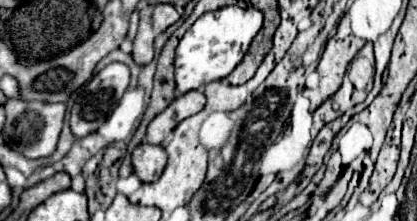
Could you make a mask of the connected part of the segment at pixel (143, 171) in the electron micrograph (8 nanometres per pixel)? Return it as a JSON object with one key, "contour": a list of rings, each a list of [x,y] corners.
{"contour":[[[141,142],[131,152],[131,164],[141,182],[155,182],[163,174],[163,168],[167,164],[167,154],[163,146]]]}

